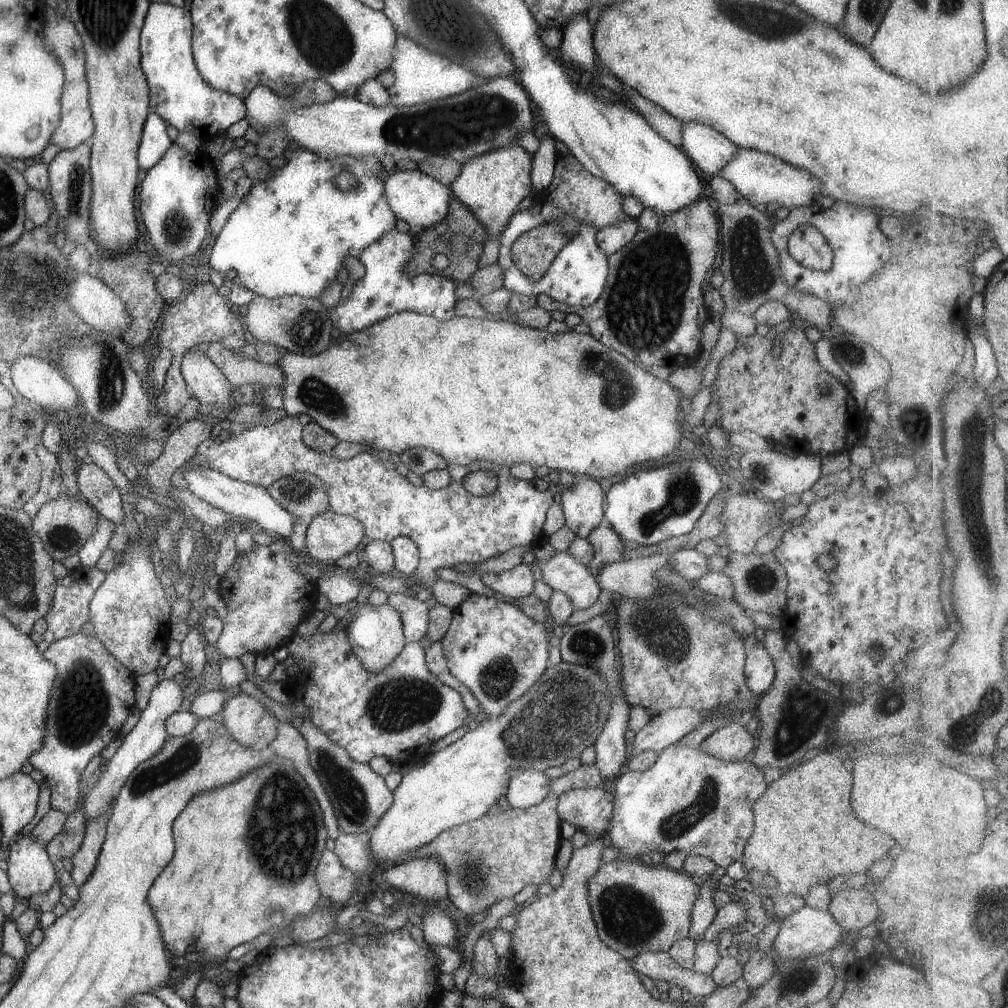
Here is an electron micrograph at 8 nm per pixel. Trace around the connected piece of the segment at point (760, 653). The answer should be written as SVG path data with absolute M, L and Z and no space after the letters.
M756 636L743 641L747 655L744 666L746 686L754 695L763 695L772 685L776 675L776 666L771 655L767 652L766 646L758 643Z

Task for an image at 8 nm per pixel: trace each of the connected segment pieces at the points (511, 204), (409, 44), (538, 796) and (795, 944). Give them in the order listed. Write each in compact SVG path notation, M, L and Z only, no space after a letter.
M516 139L512 140L510 144L506 144L506 147L492 148L482 155L466 160L462 164L460 175L450 186L453 197L470 208L476 219L484 224L488 239L505 230L511 217L518 211L522 200L532 192L530 172L533 155L517 142Z
M394 28L394 36L396 38L392 44L392 60L390 60L390 68L388 68L388 71L392 72L392 76L394 76L392 86L388 88L390 106L402 108L450 98L450 96L470 90L472 82L480 82L462 64L456 64L448 56L428 50L424 44L412 40L412 36L400 34L398 28Z
M512 768L506 798L512 809L526 809L540 804L552 790L552 779L544 772Z
M805 905L782 922L778 936L774 938L771 952L776 952L780 958L788 959L804 959L821 953L828 955L841 942L844 932L842 926L836 923L834 916L828 911L824 912Z

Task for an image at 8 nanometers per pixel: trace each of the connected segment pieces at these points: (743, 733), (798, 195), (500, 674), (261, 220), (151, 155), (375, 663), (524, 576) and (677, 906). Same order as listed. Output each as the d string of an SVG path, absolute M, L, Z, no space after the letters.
M734 721L712 732L702 742L701 748L716 758L736 762L750 757L754 748L754 739L748 726L742 726L739 722Z
M738 148L736 156L732 156L728 164L724 164L718 176L728 180L738 190L739 195L754 207L763 203L768 205L770 202L779 202L782 207L790 210L810 206L812 201L820 197L816 186L818 180L814 176L810 178L810 174L802 168L794 168L778 160L772 154Z
M476 593L454 608L453 616L450 629L441 641L448 669L478 700L483 707L482 716L502 716L508 704L532 688L550 665L550 627L525 616L516 604Z
M297 146L298 148L290 148L290 158L285 158L283 167L270 168L270 172L262 172L260 176L252 178L252 186L248 188L246 196L240 196L240 202L236 204L236 208L230 212L230 217L227 219L225 229L220 232L218 240L213 244L213 251L210 259L210 266L218 271L222 276L225 276L229 270L238 270L238 274L244 274L246 276L246 288L250 292L254 292L256 295L264 296L268 300L280 298L282 296L302 296L304 298L316 298L320 299L325 288L330 285L331 282L336 281L337 272L343 266L343 261L346 256L352 256L360 258L360 255L368 246L372 245L372 242L378 242L384 232L390 232L392 228L396 226L396 218L392 214L392 210L388 208L388 203L384 198L384 181L381 178L381 174L386 174L386 168L380 164L378 158L372 156L364 156L358 159L360 162L356 162L356 170L350 170L354 176L356 176L356 188L350 190L350 192L342 192L334 182L336 174L340 172L334 159L318 156L316 152L308 150L304 146Z
M150 113L144 122L137 162L140 168L153 168L172 146L173 142L167 134L167 123L158 114Z
M387 603L381 606L366 606L355 611L352 622L345 628L351 645L356 649L355 654L368 672L382 672L392 660L402 652L406 643L403 632L404 624L400 612Z
M519 563L512 570L500 574L482 574L482 583L496 594L503 594L507 599L518 600L530 596L534 590L534 576L531 566Z
M634 857L601 862L586 880L586 896L600 940L626 959L640 952L667 952L676 940L687 938L698 891L699 880L690 875L648 866Z

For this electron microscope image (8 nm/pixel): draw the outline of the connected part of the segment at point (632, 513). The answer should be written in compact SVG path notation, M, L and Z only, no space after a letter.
M702 454L694 460L680 458L676 463L618 477L608 483L605 519L622 541L632 540L638 545L650 546L688 534L694 528L726 480L714 466L707 461L702 462L700 458Z

